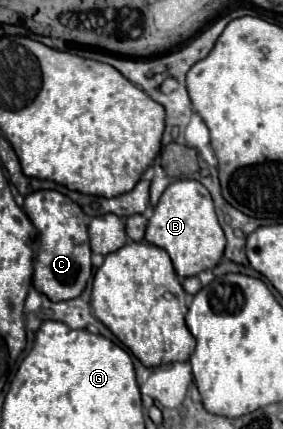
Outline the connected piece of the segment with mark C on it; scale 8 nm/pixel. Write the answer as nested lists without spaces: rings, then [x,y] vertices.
[[[58,191],[30,193],[24,201],[24,213],[40,233],[40,251],[34,259],[32,287],[54,303],[80,297],[92,277],[92,251],[88,241],[90,217],[70,197]]]

